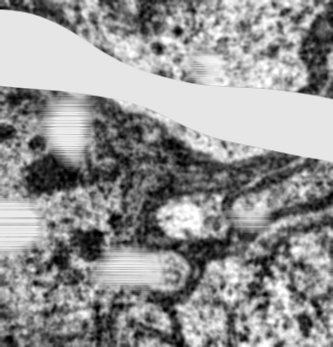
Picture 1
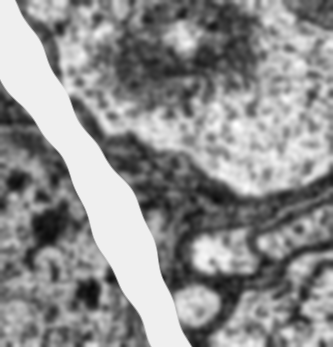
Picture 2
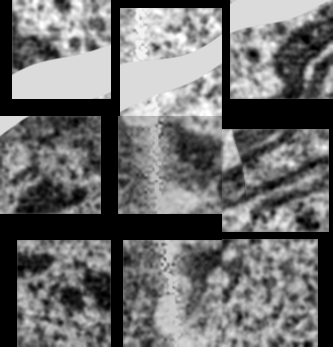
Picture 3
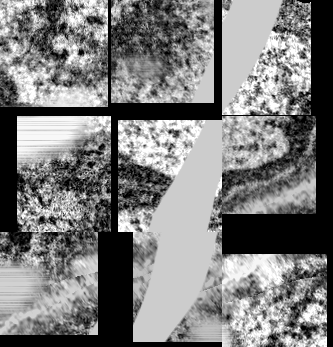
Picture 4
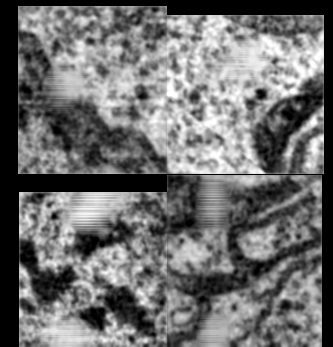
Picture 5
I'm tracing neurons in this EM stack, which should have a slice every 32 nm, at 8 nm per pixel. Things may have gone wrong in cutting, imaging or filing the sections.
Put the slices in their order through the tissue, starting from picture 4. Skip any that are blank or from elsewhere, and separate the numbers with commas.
4, 2, 1, 3, 5

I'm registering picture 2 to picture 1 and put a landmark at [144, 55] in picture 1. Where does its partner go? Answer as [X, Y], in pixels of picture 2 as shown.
[172, 121]

